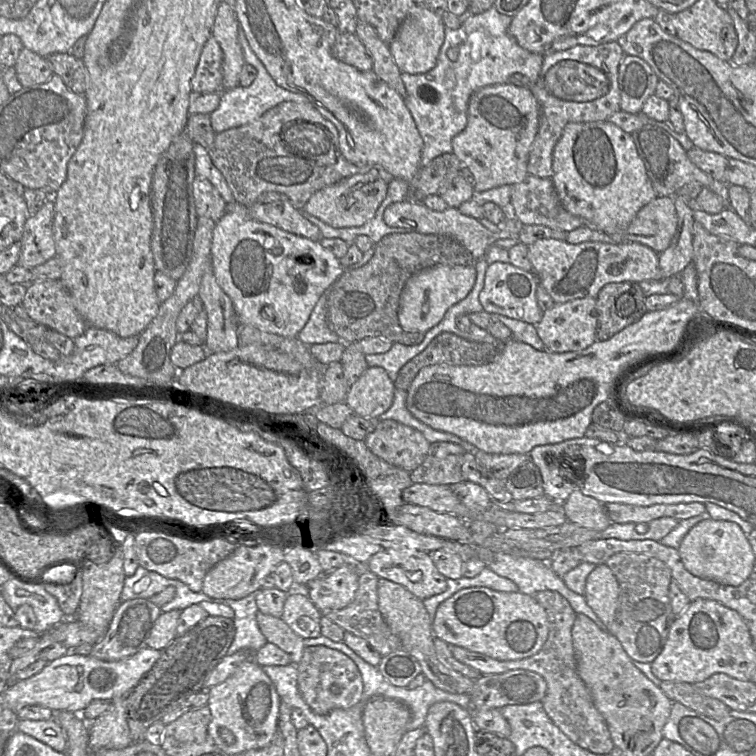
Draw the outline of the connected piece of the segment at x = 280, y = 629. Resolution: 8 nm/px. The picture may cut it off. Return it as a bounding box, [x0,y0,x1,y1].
[256,611,306,664]

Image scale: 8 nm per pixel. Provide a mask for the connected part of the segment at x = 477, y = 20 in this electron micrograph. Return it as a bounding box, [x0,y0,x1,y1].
[401,6,544,167]

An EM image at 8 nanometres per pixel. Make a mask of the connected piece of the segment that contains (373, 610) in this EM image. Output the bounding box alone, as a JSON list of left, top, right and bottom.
[321,570,402,656]

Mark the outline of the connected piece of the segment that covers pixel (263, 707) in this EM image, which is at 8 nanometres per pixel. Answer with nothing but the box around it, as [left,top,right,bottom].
[207,659,281,755]

